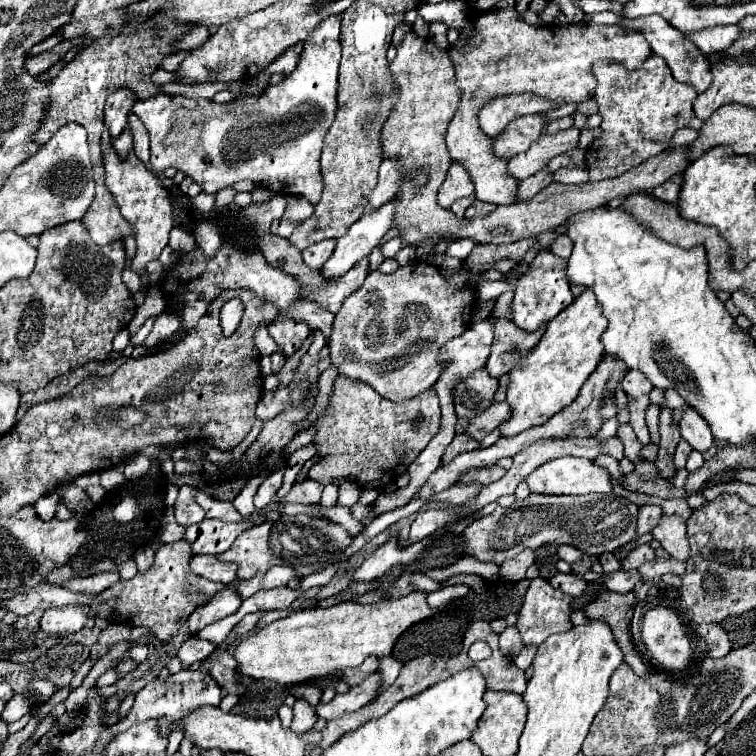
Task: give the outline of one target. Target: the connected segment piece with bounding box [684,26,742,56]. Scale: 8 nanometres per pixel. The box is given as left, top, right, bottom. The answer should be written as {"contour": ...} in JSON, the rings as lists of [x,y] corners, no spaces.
{"contour":[[[726,26],[726,28],[706,28],[702,32],[690,32],[684,34],[702,54],[710,56],[714,52],[726,50],[738,36],[740,36],[738,26]]]}

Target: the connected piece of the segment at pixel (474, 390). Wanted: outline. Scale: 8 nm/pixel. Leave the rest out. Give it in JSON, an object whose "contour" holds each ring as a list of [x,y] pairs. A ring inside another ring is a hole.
{"contour":[[[484,368],[472,372],[460,380],[454,388],[454,408],[458,418],[474,418],[492,404],[492,396],[498,388],[498,380]]]}

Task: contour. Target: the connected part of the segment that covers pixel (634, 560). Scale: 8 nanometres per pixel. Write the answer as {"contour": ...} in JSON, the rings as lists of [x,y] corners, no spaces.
{"contour":[[[647,544],[634,548],[624,560],[620,560],[620,566],[624,570],[630,570],[630,568],[638,568],[644,560],[654,560],[654,550]]]}

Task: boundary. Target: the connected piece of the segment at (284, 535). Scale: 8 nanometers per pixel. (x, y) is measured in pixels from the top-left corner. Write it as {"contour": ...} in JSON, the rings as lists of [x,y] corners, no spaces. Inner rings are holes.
{"contour":[[[304,514],[298,516],[280,516],[276,522],[264,522],[260,526],[252,526],[244,530],[234,544],[222,552],[216,554],[220,560],[238,564],[238,576],[240,580],[248,580],[250,576],[258,572],[266,572],[274,564],[286,564],[298,570],[300,578],[322,570],[324,566],[336,562],[342,554],[342,550],[352,542],[352,536],[334,522],[316,520]]]}

